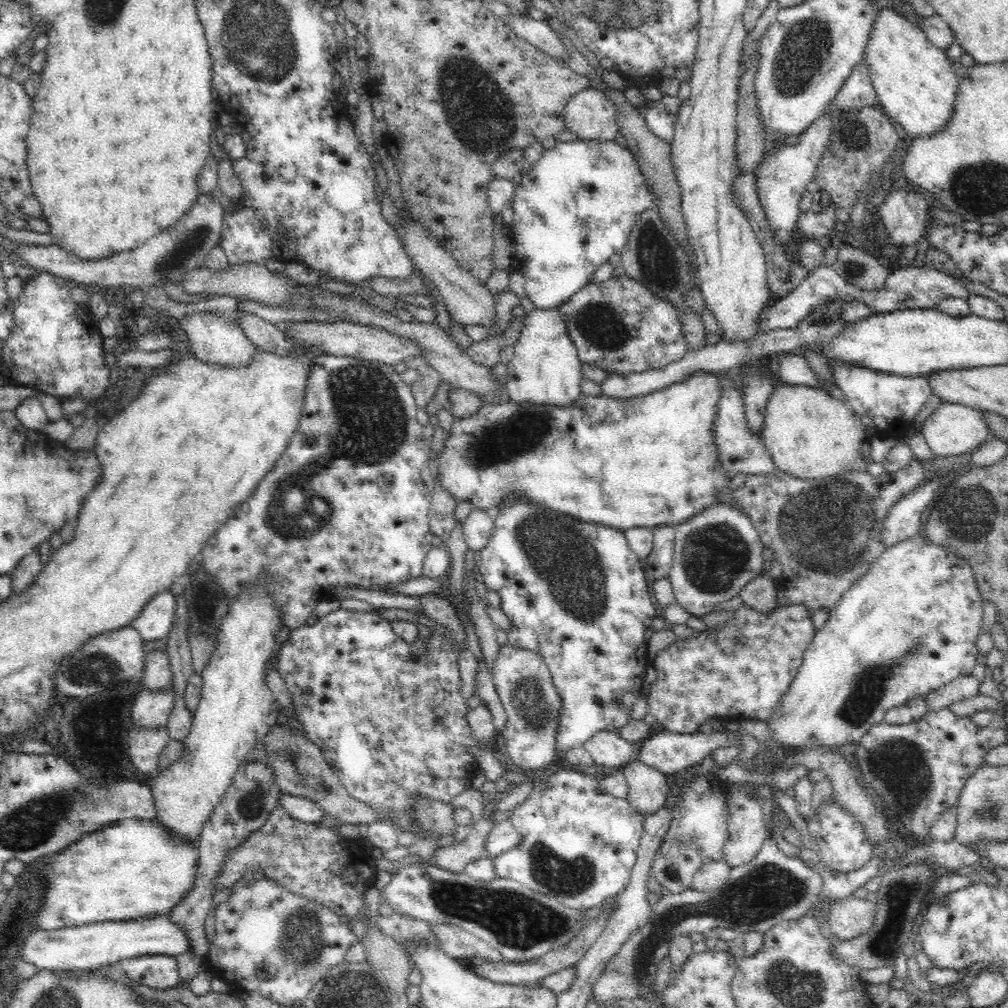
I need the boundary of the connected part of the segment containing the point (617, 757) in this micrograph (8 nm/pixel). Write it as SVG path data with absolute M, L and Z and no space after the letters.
M604 730L592 735L583 746L595 760L596 764L610 768L625 766L632 754L634 746L619 732Z

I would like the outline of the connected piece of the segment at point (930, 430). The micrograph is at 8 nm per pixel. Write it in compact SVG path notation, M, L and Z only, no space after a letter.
M942 403L922 425L924 438L933 452L934 456L946 457L964 454L980 446L990 435L990 430L986 427L980 410L954 403Z

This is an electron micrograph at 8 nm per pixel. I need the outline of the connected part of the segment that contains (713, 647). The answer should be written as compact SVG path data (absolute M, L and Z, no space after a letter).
M742 606L738 610L734 610L734 620L722 628L720 632L714 632L714 630L709 629L708 632L695 632L695 638L690 638L690 640L679 639L677 642L670 644L667 648L660 650L654 660L652 660L652 665L656 671L656 681L651 684L651 689L648 696L648 712L655 721L662 724L667 731L674 733L697 733L698 726L700 724L706 723L708 718L731 718L731 719L754 719L755 721L764 721L765 723L772 720L772 714L774 710L778 708L777 706L781 703L782 697L786 692L788 692L791 682L795 679L796 673L798 672L799 666L804 660L804 654L808 650L808 646L812 644L815 632L812 620L810 620L812 613L807 610L804 606L782 606L776 608L774 612L771 612L768 616L766 614L761 614L760 612Z

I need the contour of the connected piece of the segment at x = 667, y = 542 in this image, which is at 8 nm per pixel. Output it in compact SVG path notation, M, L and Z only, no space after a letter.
M660 525L653 528L653 547L643 560L644 575L653 582L669 575L673 565L675 527Z

